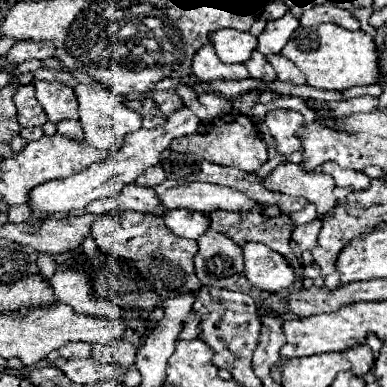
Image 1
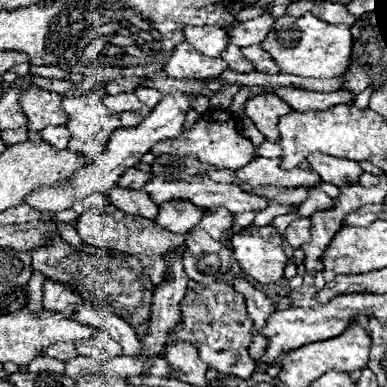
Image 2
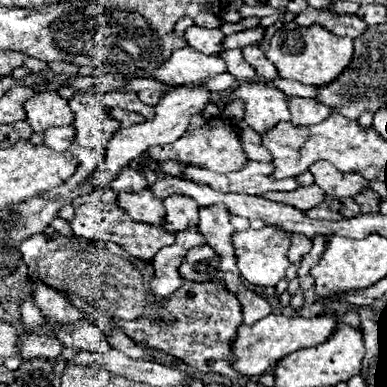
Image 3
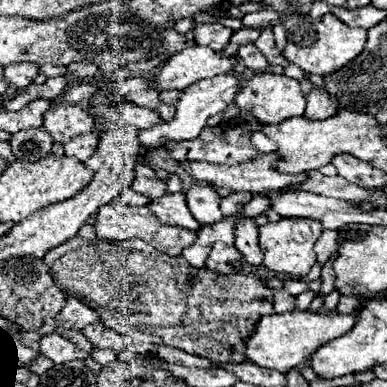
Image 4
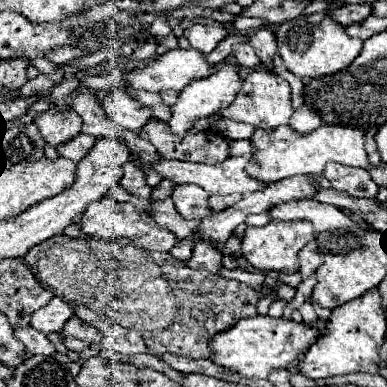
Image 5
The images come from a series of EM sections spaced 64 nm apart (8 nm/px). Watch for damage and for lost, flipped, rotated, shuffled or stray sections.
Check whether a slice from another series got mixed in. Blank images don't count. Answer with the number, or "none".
none

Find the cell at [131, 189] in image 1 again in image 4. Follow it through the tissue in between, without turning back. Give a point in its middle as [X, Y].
[172, 209]

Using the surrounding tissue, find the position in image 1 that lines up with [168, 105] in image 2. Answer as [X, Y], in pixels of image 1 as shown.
[184, 107]

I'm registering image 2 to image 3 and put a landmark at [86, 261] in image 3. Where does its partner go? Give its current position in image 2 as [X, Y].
[90, 263]

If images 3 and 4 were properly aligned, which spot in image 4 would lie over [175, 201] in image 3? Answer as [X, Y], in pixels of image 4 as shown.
[199, 200]

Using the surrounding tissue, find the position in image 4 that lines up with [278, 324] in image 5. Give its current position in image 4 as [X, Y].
[294, 318]

